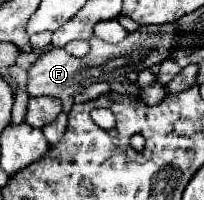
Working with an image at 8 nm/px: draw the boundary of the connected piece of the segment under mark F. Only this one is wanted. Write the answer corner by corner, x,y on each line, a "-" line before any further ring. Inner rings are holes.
147,25
135,33
129,33
125,37
125,43
119,43
117,47
113,47
113,45
97,39
97,35
93,35
91,53
83,59
69,55
65,49
49,47
47,51
43,51
39,55
39,59
29,69
27,95
29,97
51,95
57,99
69,99
69,97
81,93
79,87
85,89
93,83
101,83
101,81
109,83
109,81
113,81
119,75
125,75
129,71
143,71
143,69
149,69
153,65
163,63
181,39
185,39
185,37
179,35
177,31
173,31
173,27
169,27
169,25
157,25
157,27

